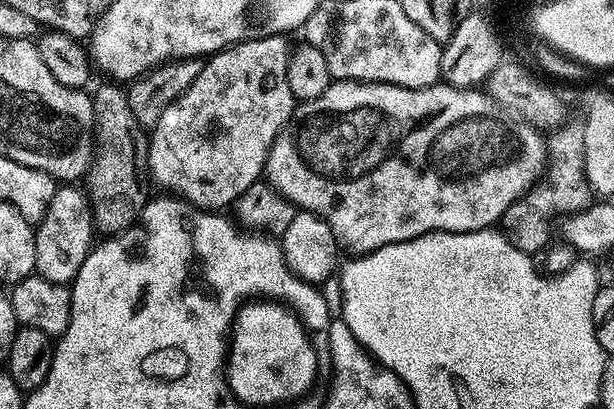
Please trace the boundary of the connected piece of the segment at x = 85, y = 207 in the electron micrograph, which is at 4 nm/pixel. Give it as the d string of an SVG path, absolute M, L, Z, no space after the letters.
M66 183L55 188L52 203L34 231L36 235L34 267L37 276L61 285L73 282L84 259L90 254L92 242L95 240L94 206L89 196L83 190L81 193L78 187L77 184Z

